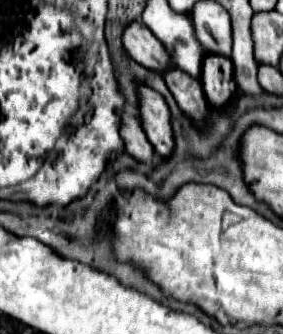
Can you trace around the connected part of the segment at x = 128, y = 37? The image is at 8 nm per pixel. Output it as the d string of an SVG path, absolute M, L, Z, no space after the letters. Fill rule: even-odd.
M133 20L131 24L127 24L121 40L123 40L127 54L141 66L157 70L157 72L165 72L167 68L171 68L171 58L169 58L167 50L153 36L153 32L147 26L143 26L141 22Z

